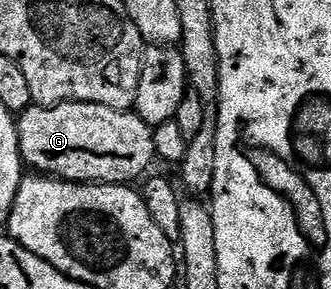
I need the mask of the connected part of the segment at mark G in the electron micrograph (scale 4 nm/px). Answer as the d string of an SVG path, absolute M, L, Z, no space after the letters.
M57 103L55 107L31 105L18 115L22 162L35 172L72 183L133 184L147 174L150 162L155 162L154 132L133 110L117 111L108 105L95 103Z

